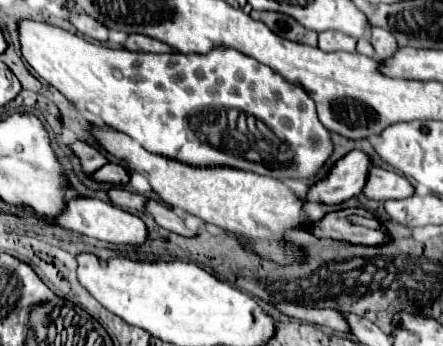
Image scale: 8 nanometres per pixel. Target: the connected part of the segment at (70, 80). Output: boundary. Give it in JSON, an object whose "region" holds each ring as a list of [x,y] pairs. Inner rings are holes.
{"region":[[[34,20],[20,22],[18,32],[22,56],[48,84],[52,84],[70,102],[82,102],[84,108],[98,116],[106,126],[134,138],[152,154],[174,158],[196,168],[230,166],[276,180],[288,180],[316,176],[334,152],[330,132],[318,120],[314,100],[308,92],[302,86],[290,84],[270,66],[260,64],[238,50],[214,46],[208,54],[130,52],[122,48],[96,46],[72,32]],[[234,108],[240,116],[236,124],[230,120]]]}

